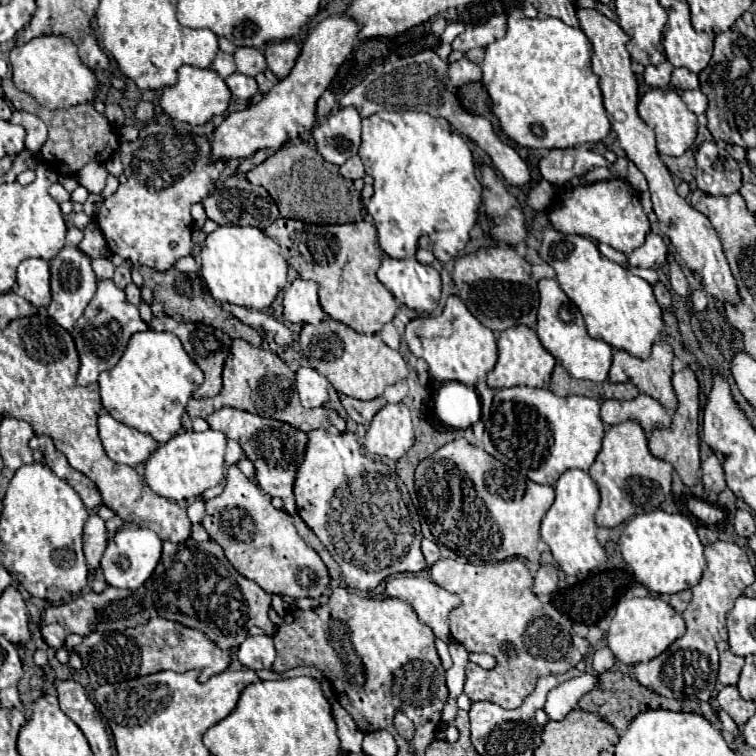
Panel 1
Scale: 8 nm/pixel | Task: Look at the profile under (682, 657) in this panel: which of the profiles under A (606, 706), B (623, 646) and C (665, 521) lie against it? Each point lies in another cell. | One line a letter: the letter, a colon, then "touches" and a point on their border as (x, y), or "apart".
A: touches (653, 690)
B: touches (668, 645)
C: touches (704, 568)

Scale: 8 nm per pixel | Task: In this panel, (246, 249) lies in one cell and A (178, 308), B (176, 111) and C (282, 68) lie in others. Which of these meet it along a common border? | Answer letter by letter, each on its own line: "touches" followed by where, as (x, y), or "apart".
A: touches (207, 289)
B: apart
C: apart

